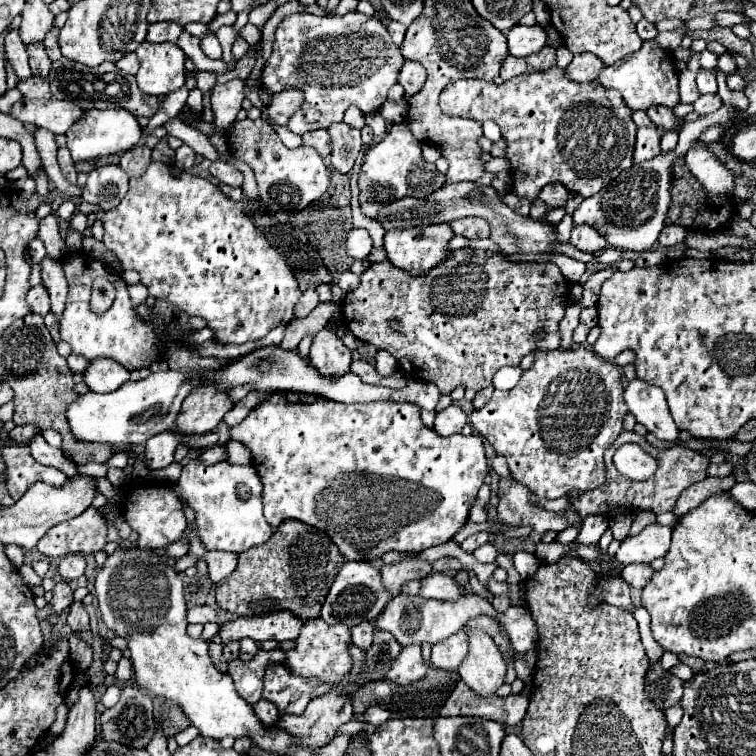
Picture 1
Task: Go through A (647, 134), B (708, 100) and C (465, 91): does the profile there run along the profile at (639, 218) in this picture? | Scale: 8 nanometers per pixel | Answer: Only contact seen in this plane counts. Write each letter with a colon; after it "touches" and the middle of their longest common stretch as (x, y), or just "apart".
A: touches (647, 160)
B: touches (712, 111)
C: touches (610, 181)

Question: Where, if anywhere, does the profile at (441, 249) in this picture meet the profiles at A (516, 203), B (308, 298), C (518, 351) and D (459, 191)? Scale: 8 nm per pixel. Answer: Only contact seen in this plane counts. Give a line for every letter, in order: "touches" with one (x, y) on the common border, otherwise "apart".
A: apart
B: apart
C: touches (419, 274)
D: touches (418, 226)

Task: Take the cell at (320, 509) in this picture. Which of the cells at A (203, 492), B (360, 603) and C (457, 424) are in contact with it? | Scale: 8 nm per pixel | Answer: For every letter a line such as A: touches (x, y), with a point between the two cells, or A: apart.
A: touches (261, 496)
B: touches (360, 559)
C: touches (442, 435)

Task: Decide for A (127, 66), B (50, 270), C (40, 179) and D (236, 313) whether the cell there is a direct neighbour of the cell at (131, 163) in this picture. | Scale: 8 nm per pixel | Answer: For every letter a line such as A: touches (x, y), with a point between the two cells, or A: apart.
A: apart
B: apart
C: apart
D: touches (143, 174)

